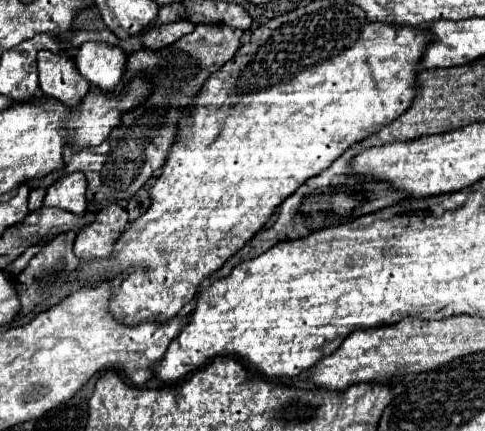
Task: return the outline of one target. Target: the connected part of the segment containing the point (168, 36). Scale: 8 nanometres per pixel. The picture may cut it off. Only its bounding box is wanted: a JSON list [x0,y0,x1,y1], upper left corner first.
[141,19,195,49]

